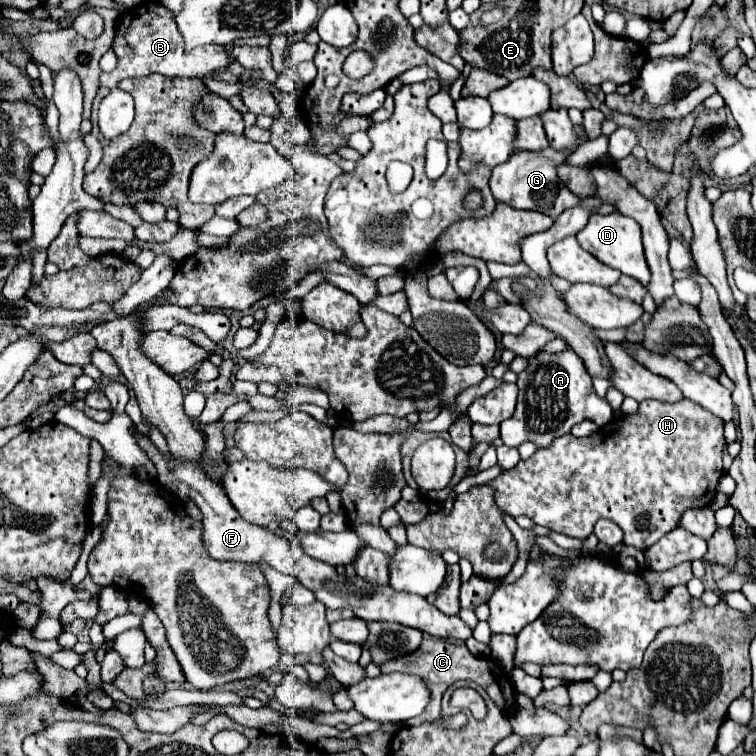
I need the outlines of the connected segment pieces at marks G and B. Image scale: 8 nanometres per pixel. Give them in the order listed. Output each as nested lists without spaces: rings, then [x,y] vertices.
[[[545,149],[545,153],[533,153],[533,151],[521,151],[509,157],[509,161],[497,165],[491,175],[491,191],[493,197],[501,203],[507,203],[515,209],[531,209],[531,211],[541,211],[553,219],[559,217],[561,211],[577,205],[579,197],[573,195],[557,177],[557,167],[567,159],[567,151],[555,151],[555,149]]]
[[[143,1],[131,7],[125,15],[119,17],[113,51],[119,59],[117,67],[111,73],[99,75],[99,85],[113,89],[119,81],[129,77],[147,77],[151,73],[159,73],[165,77],[203,77],[213,71],[221,71],[231,63],[225,47],[197,47],[191,53],[183,49],[183,37],[177,29],[173,13],[159,5],[159,1]]]

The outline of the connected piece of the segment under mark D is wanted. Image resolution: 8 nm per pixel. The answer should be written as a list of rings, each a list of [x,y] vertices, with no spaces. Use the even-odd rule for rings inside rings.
[[[613,211],[609,215],[591,215],[589,223],[585,225],[583,231],[577,233],[579,245],[589,251],[593,257],[597,257],[601,263],[619,269],[623,275],[635,277],[643,285],[649,283],[649,267],[643,257],[643,243],[641,243],[641,227],[635,219],[621,215],[619,211]]]

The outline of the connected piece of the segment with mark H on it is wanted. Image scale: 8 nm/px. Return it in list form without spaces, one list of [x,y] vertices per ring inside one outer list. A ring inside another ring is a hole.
[[[687,399],[679,403],[643,401],[635,415],[617,419],[615,425],[605,425],[589,437],[559,437],[551,447],[539,449],[531,459],[519,461],[517,467],[493,479],[491,485],[495,487],[495,503],[511,517],[525,515],[537,525],[581,539],[591,535],[599,519],[611,519],[623,529],[625,545],[645,551],[677,527],[685,509],[705,507],[713,501],[723,475],[723,447],[723,421],[701,405]]]

